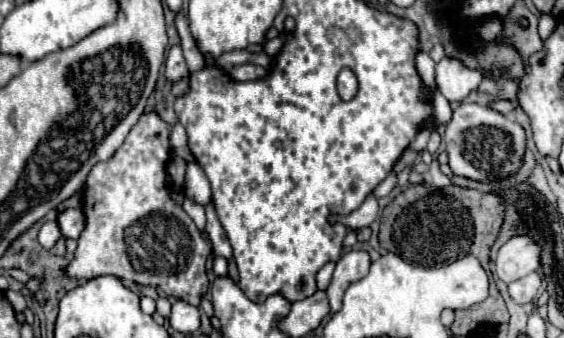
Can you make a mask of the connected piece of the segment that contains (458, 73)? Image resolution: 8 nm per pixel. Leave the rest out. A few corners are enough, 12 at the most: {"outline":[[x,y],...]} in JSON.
{"outline":[[461,59],[437,63],[437,85],[449,103],[477,89],[477,69]]}

